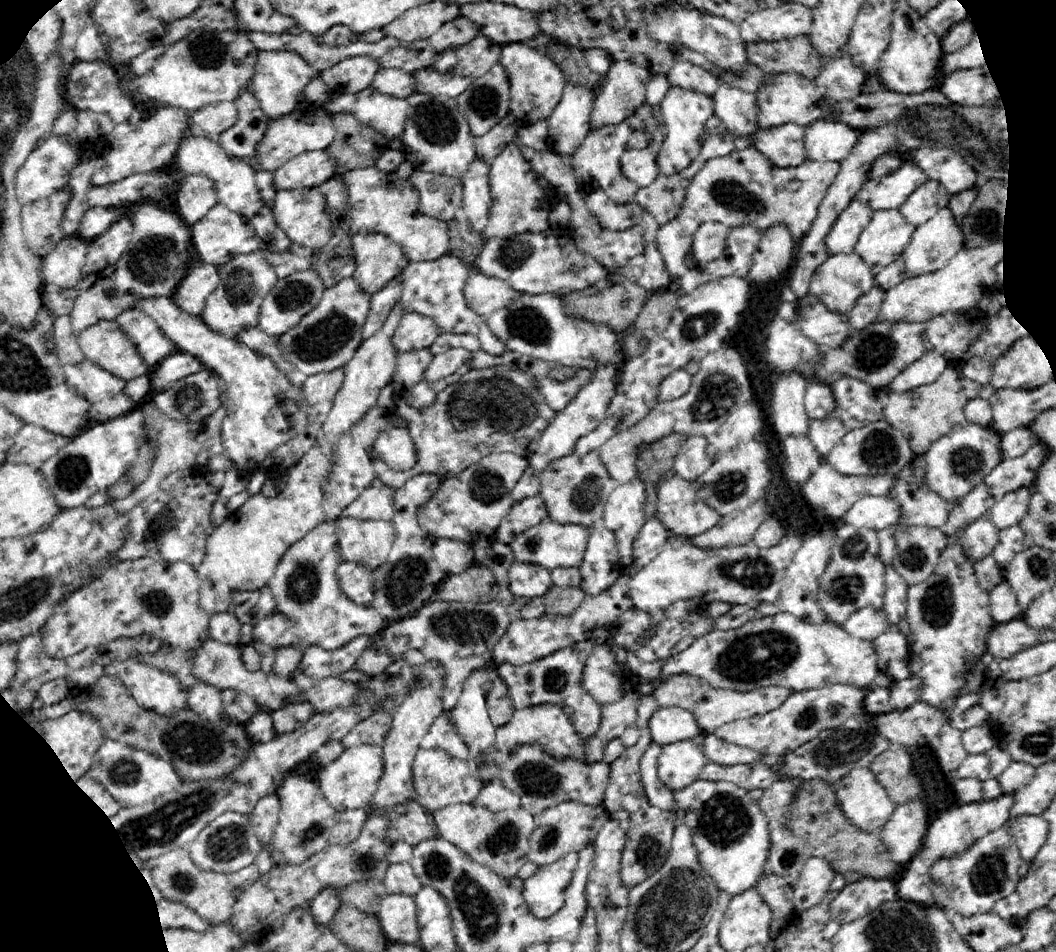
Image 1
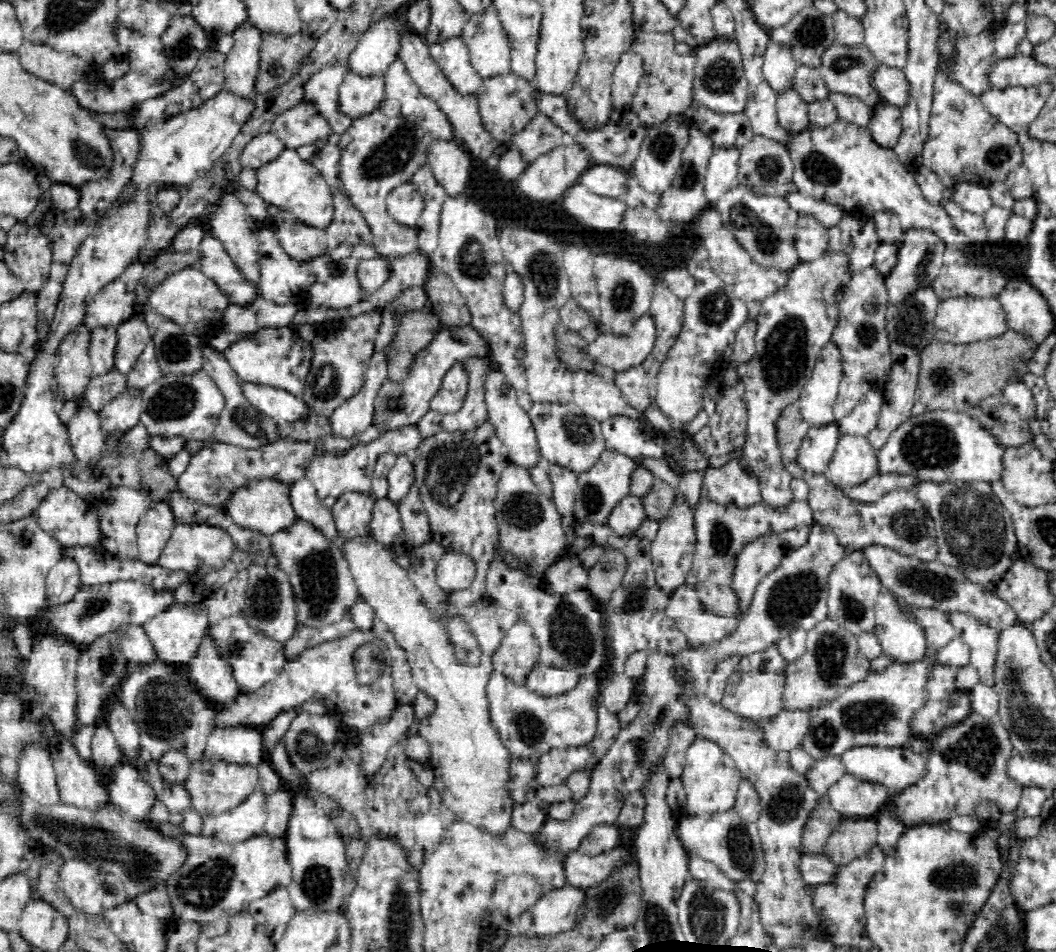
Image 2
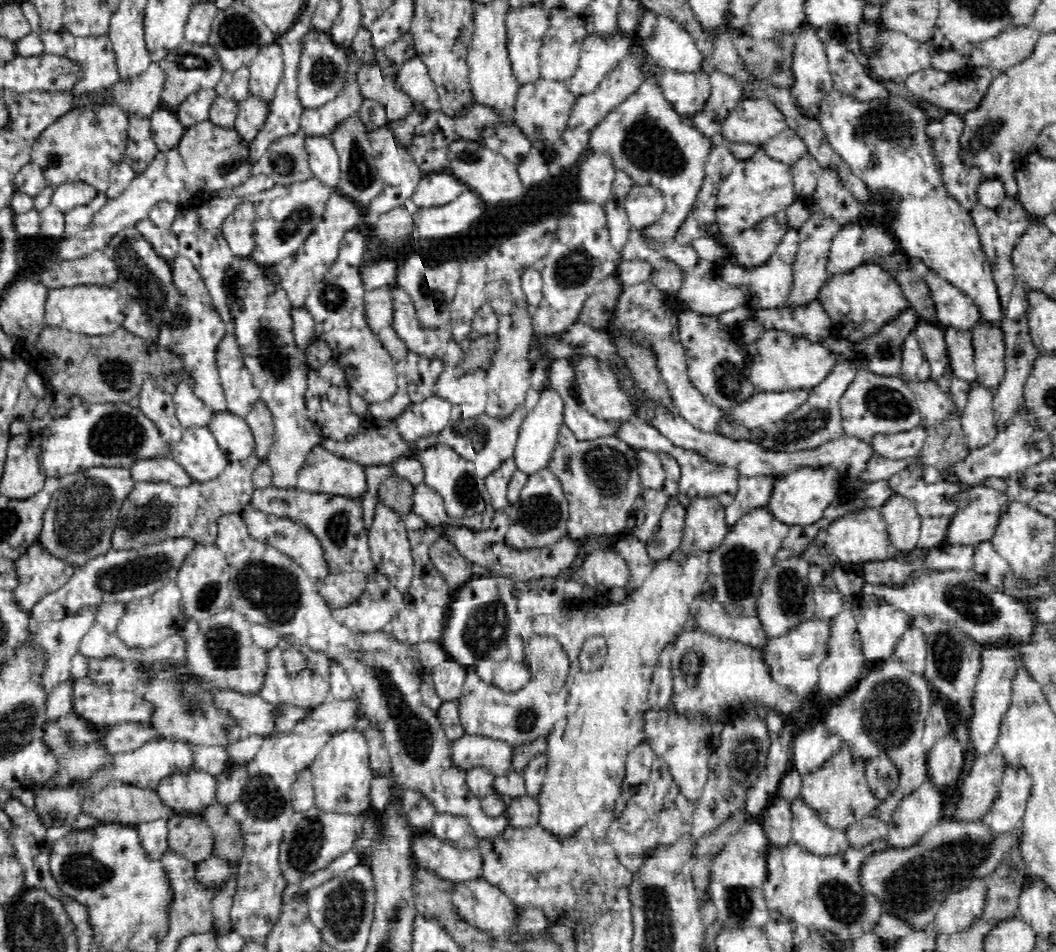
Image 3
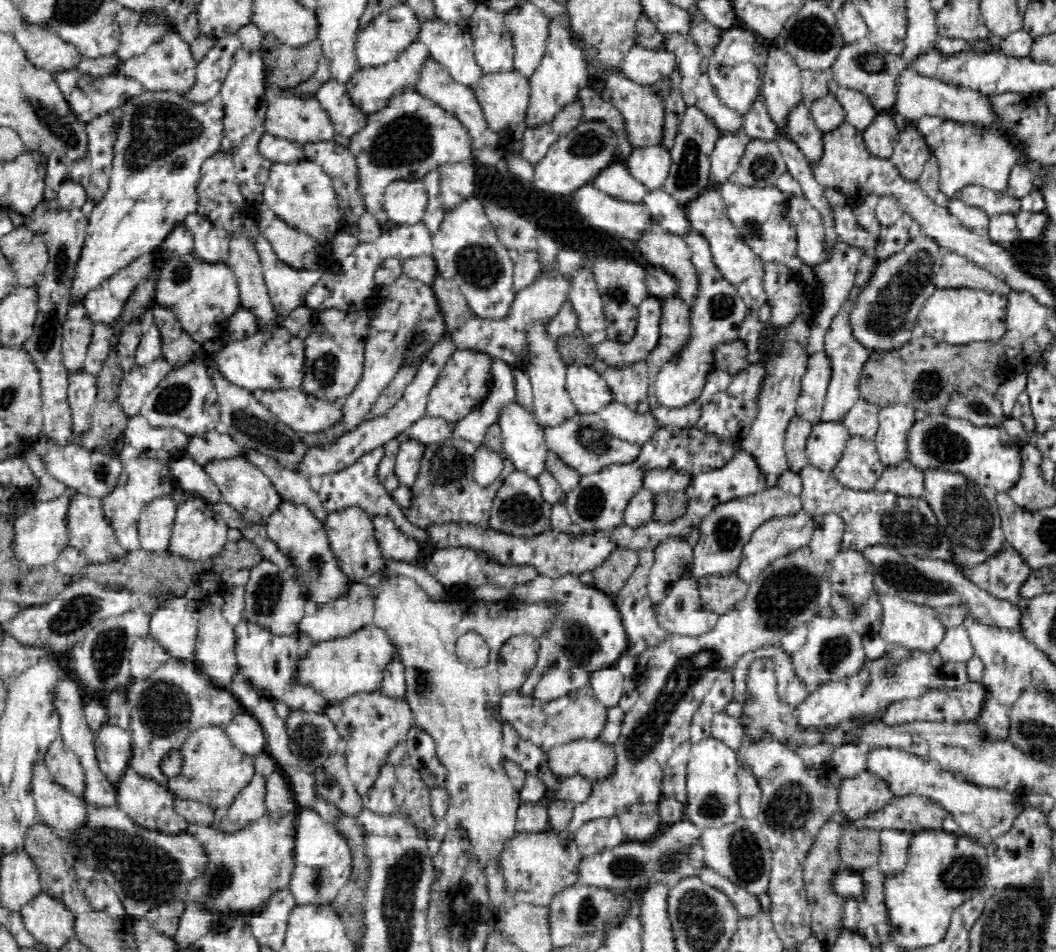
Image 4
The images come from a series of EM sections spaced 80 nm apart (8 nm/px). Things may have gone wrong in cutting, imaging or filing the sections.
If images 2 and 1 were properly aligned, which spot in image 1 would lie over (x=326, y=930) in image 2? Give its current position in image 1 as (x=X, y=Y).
(x=38, y=503)

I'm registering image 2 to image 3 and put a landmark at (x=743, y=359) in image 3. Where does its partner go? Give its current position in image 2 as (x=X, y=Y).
(x=310, y=357)

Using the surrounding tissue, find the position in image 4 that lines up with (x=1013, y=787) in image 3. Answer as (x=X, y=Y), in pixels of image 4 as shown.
(x=41, y=775)

